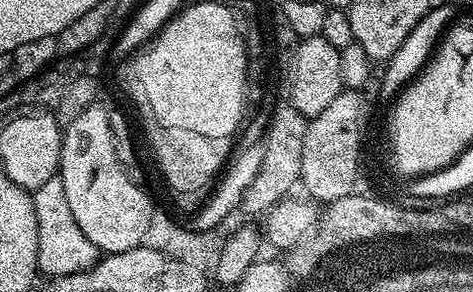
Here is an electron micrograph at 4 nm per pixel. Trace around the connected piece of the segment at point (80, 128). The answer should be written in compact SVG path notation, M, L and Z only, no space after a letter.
M102 104L85 108L85 112L63 130L57 175L65 184L65 200L69 200L69 212L73 212L77 228L81 228L104 255L129 252L129 248L144 245L153 211L146 189L133 184L117 160L113 144L115 131L116 127L111 126L111 118Z

